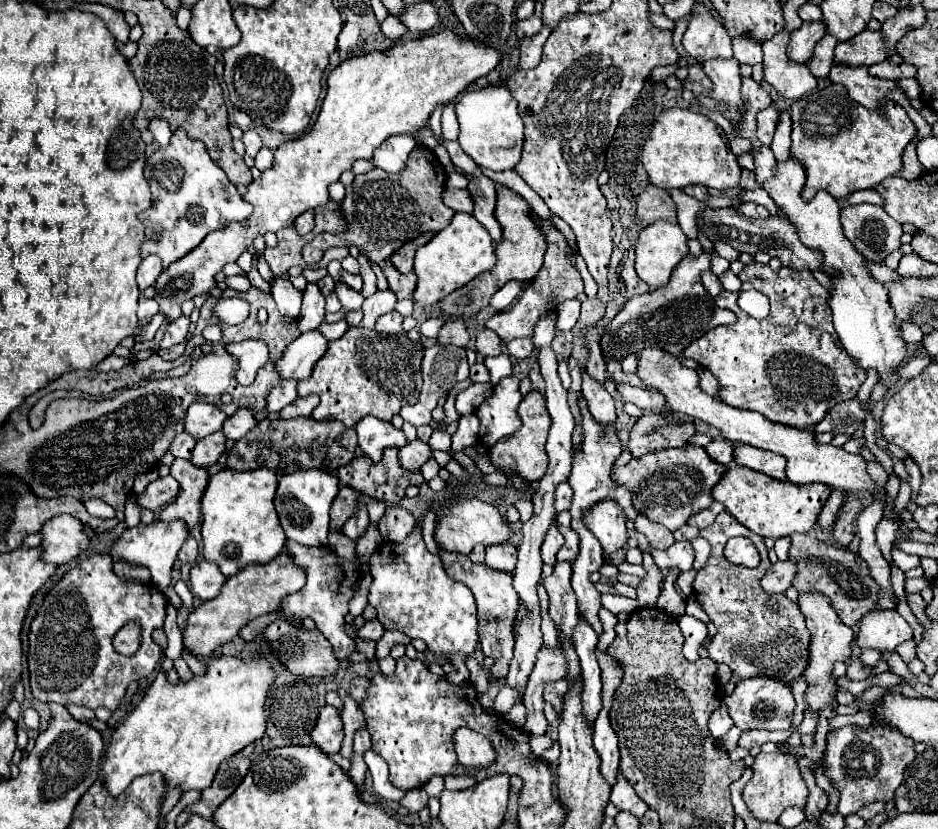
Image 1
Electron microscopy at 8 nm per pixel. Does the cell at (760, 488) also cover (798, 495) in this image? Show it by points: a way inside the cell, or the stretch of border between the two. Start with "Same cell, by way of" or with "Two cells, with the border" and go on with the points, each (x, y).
Same cell, by way of (779, 500)

